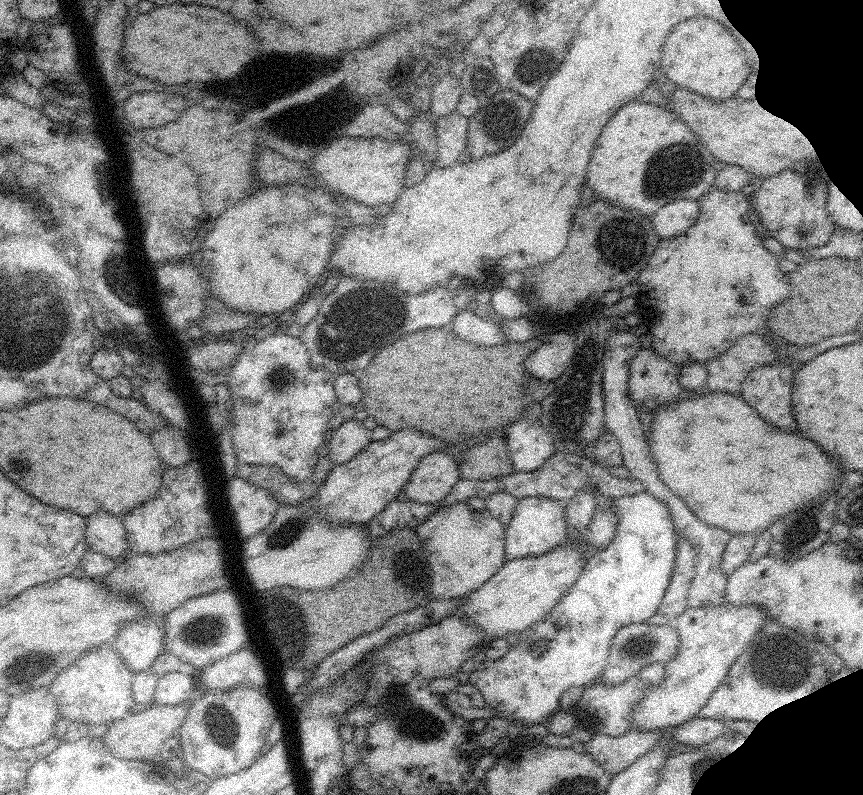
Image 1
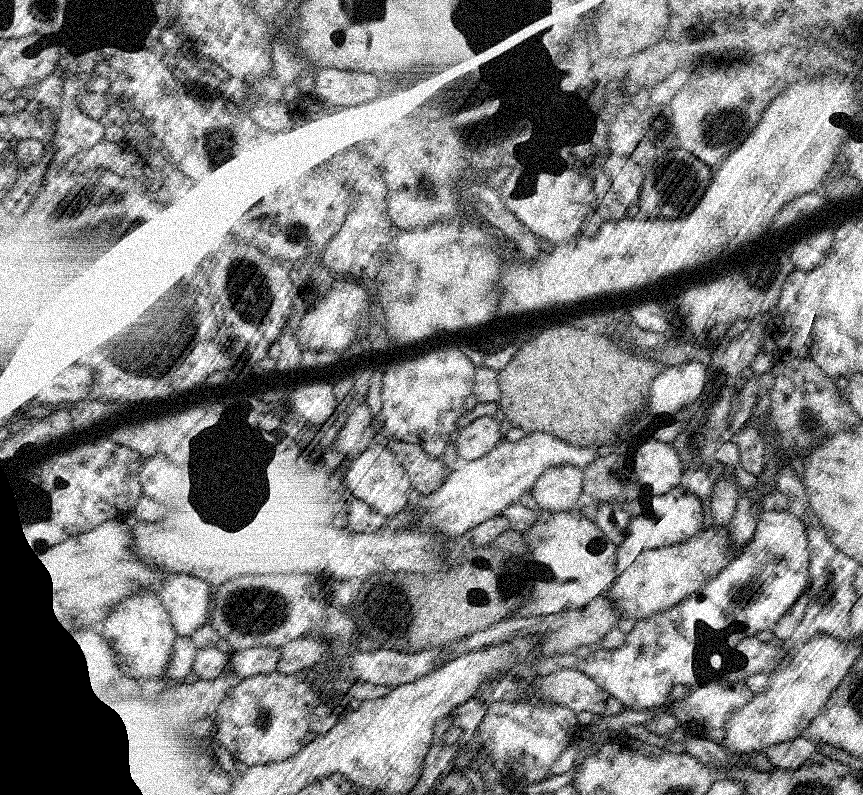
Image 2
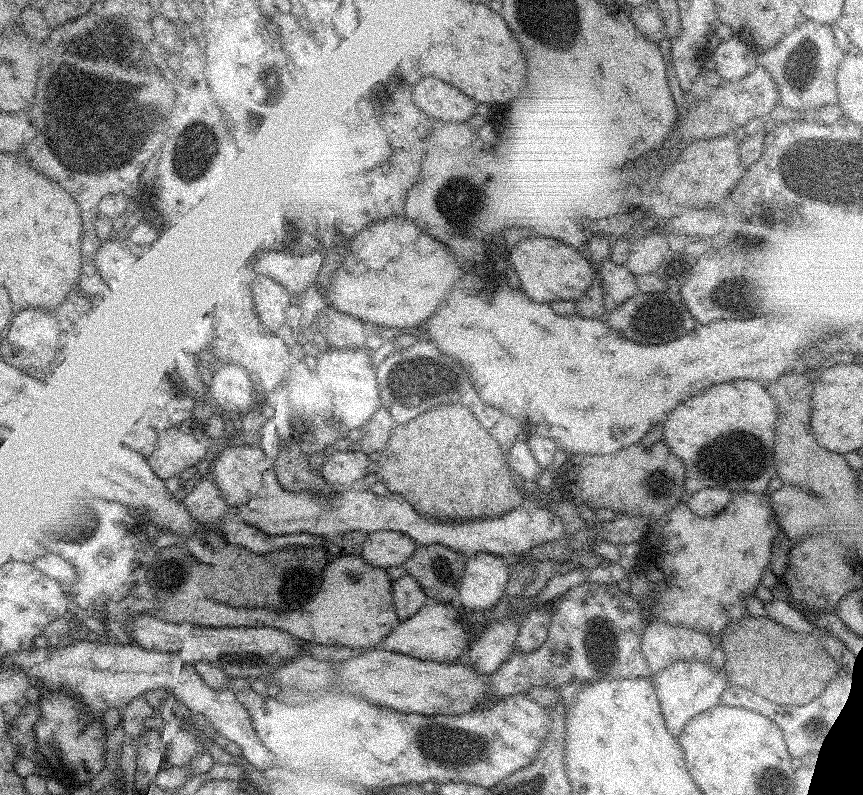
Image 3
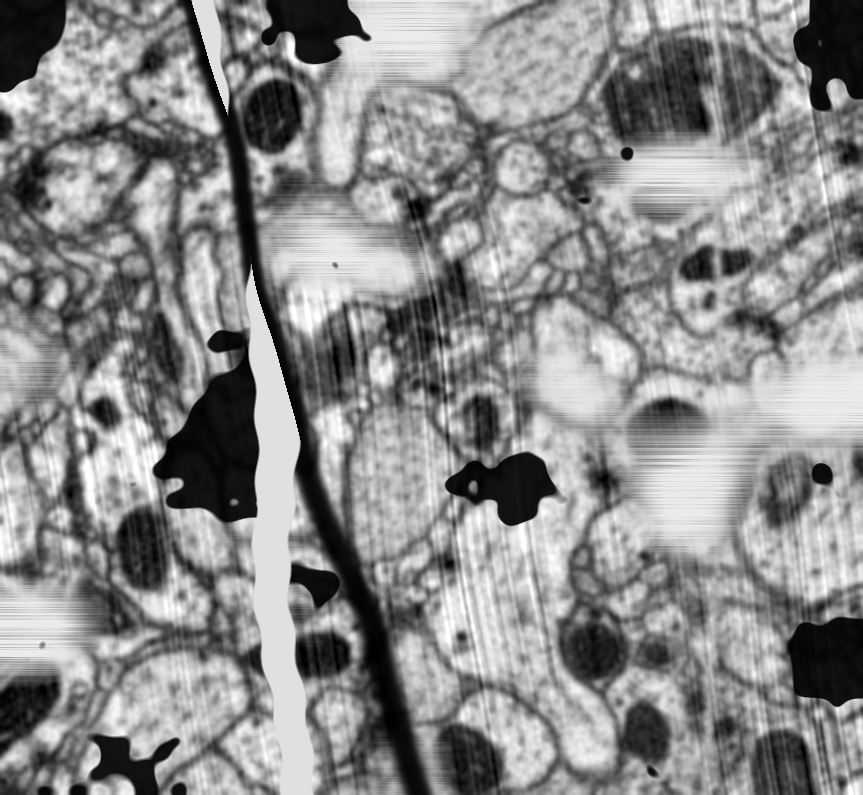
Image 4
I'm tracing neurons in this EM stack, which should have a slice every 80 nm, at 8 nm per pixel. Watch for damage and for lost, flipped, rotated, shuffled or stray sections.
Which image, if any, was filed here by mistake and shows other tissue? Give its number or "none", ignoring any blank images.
none

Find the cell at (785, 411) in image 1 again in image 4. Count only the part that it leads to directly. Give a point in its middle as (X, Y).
(262, 752)

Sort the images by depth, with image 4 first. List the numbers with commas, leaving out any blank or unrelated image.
4, 3, 2, 1

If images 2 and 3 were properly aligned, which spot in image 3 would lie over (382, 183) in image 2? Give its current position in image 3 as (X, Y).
(416, 166)

